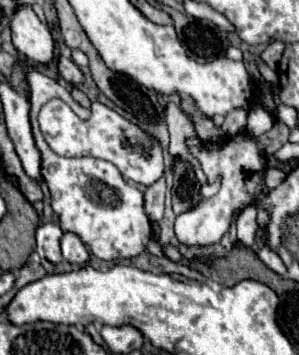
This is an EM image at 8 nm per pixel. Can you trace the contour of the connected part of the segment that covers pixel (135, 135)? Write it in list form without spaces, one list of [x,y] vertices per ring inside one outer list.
[[[50,99],[42,109],[40,109],[40,115],[38,115],[38,123],[40,123],[40,131],[46,139],[46,143],[50,145],[52,151],[56,151],[58,155],[64,155],[64,157],[98,157],[98,159],[104,159],[104,161],[110,161],[118,167],[118,171],[122,173],[124,179],[128,181],[134,181],[134,183],[142,183],[142,185],[148,185],[152,183],[152,173],[160,173],[162,177],[162,171],[164,171],[164,159],[162,159],[162,147],[160,143],[144,133],[138,125],[130,123],[128,119],[124,119],[122,115],[118,115],[116,111],[112,111],[110,107],[94,101],[92,103],[92,115],[88,119],[80,119],[62,99]]]

